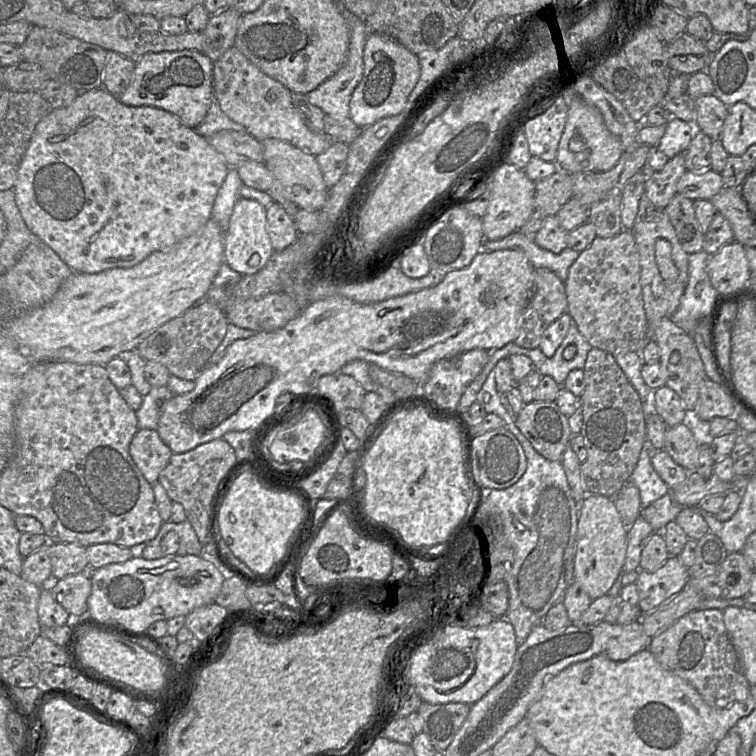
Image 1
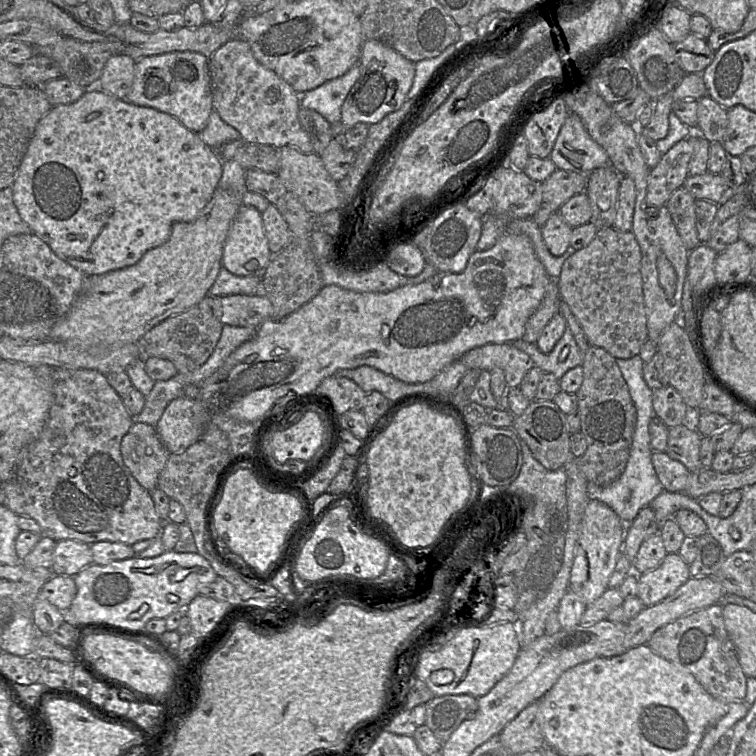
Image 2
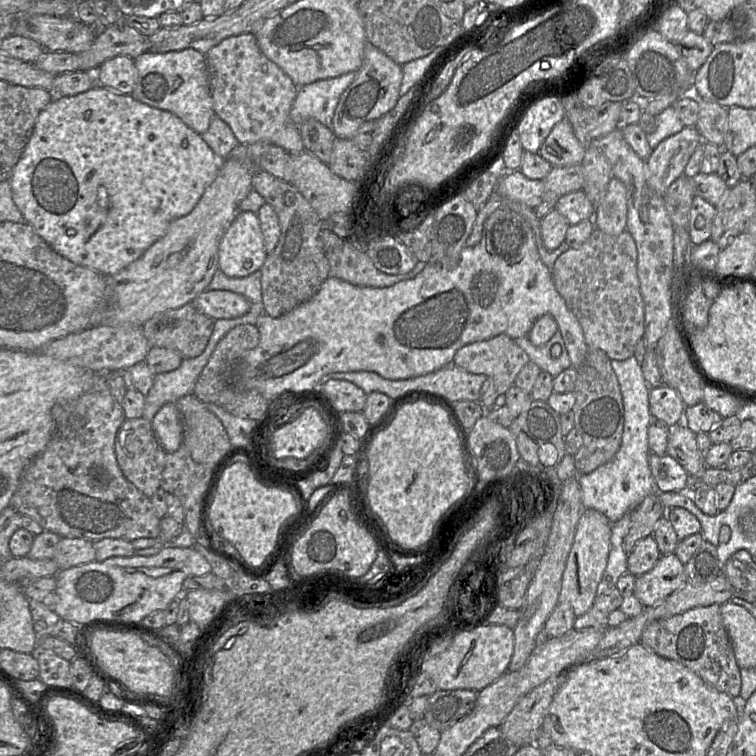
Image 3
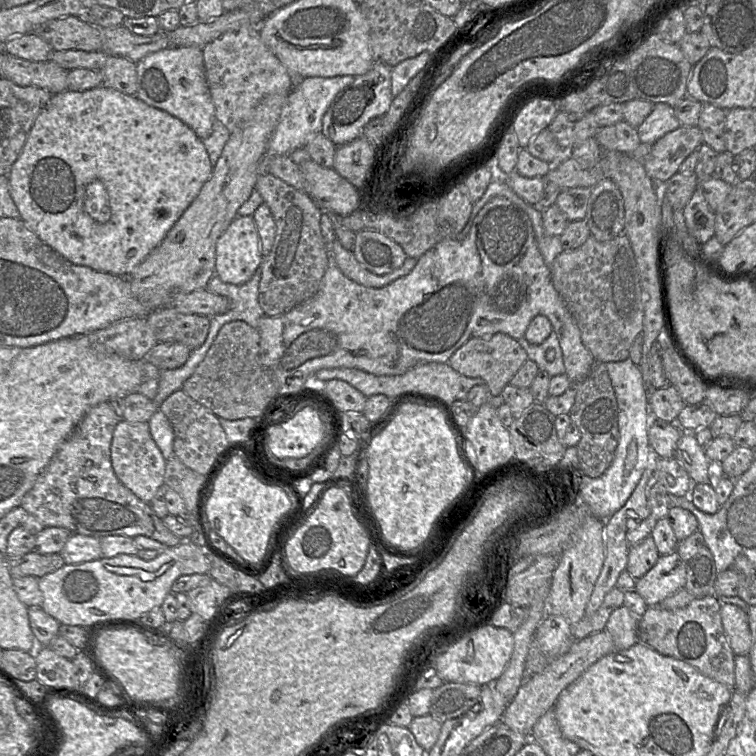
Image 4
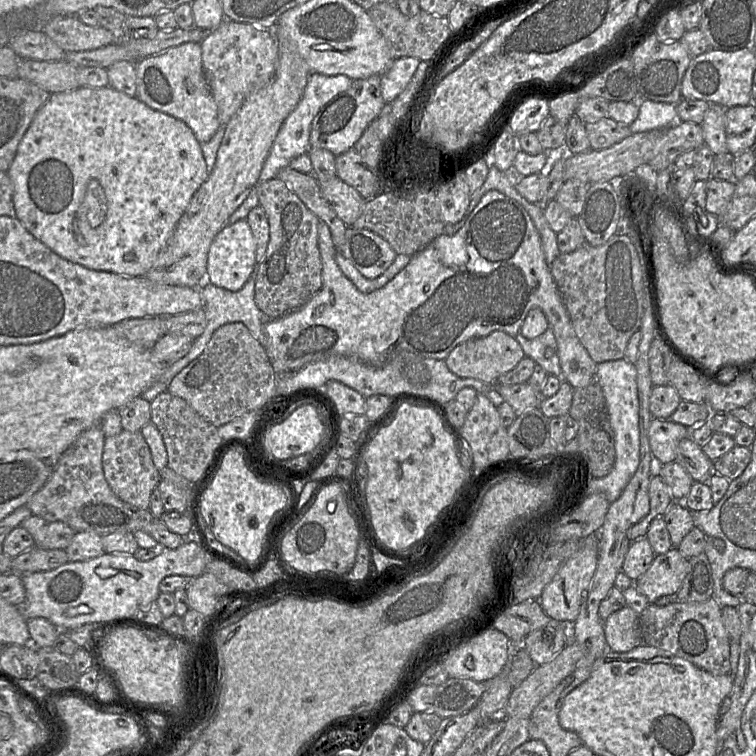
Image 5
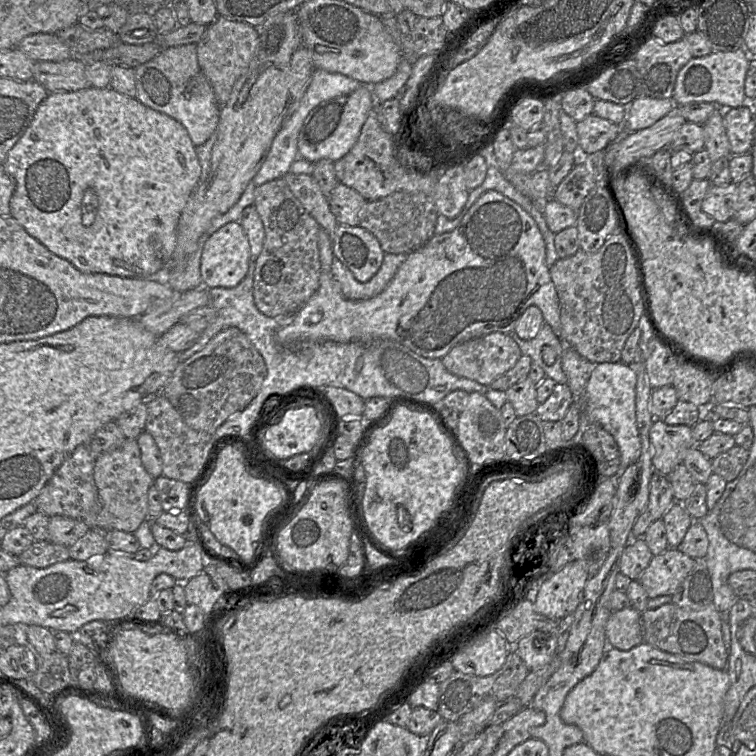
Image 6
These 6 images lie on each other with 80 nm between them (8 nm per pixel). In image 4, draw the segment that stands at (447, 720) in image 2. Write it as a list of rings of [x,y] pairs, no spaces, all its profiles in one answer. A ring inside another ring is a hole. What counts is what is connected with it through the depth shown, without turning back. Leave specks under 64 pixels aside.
[[[444,682],[433,690],[429,714],[441,723],[457,718],[477,704],[481,689],[471,683]]]

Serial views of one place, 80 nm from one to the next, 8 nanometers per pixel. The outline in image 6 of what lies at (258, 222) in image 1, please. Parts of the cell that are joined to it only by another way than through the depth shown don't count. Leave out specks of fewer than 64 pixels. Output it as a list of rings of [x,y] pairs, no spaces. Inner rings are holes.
[[[230,222],[212,233],[204,242],[200,257],[203,287],[207,289],[237,286],[246,276],[250,262],[250,244],[241,224]]]

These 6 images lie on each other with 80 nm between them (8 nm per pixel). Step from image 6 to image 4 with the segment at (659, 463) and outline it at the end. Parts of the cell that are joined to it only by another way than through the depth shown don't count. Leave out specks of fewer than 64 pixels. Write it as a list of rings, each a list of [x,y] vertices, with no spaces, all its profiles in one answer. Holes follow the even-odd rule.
[[[649,411],[647,418],[649,444],[658,458],[672,458],[683,430],[676,423],[668,423]]]

